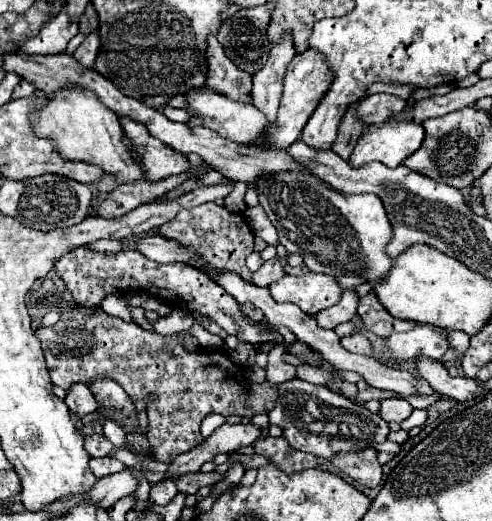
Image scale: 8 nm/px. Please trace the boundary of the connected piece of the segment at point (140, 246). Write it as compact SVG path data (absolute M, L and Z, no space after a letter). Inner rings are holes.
M143 236L137 240L135 248L145 254L149 260L155 260L155 262L163 262L163 264L171 264L171 262L185 262L185 264L191 264L191 266L197 266L197 268L203 268L203 260L195 260L191 250L179 246L177 242L173 240L167 240L167 238L161 238L161 236Z

